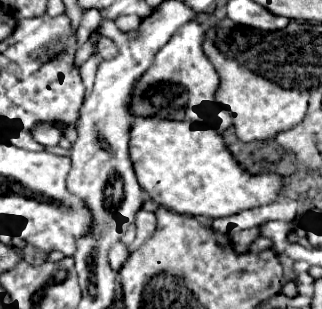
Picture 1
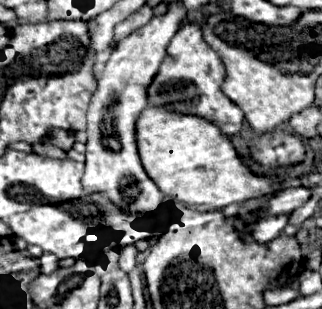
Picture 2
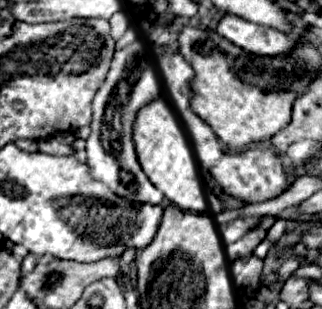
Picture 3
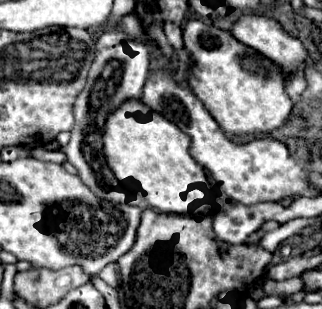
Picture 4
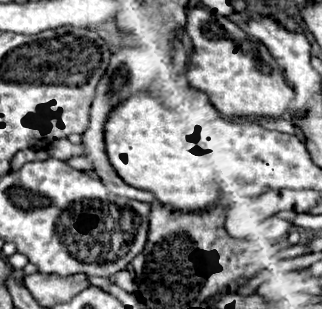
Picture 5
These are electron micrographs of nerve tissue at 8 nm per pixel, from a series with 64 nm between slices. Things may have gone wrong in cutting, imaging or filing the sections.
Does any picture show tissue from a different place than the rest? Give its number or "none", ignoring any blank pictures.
none

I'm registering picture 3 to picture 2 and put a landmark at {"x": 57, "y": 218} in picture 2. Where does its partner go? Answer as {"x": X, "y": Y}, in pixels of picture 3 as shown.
{"x": 44, "y": 214}

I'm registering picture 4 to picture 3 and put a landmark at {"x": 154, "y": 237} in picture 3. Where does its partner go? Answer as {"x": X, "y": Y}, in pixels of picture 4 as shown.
{"x": 134, "y": 243}

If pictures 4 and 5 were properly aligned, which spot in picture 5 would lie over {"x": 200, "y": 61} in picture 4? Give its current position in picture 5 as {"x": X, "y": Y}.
{"x": 205, "y": 50}

